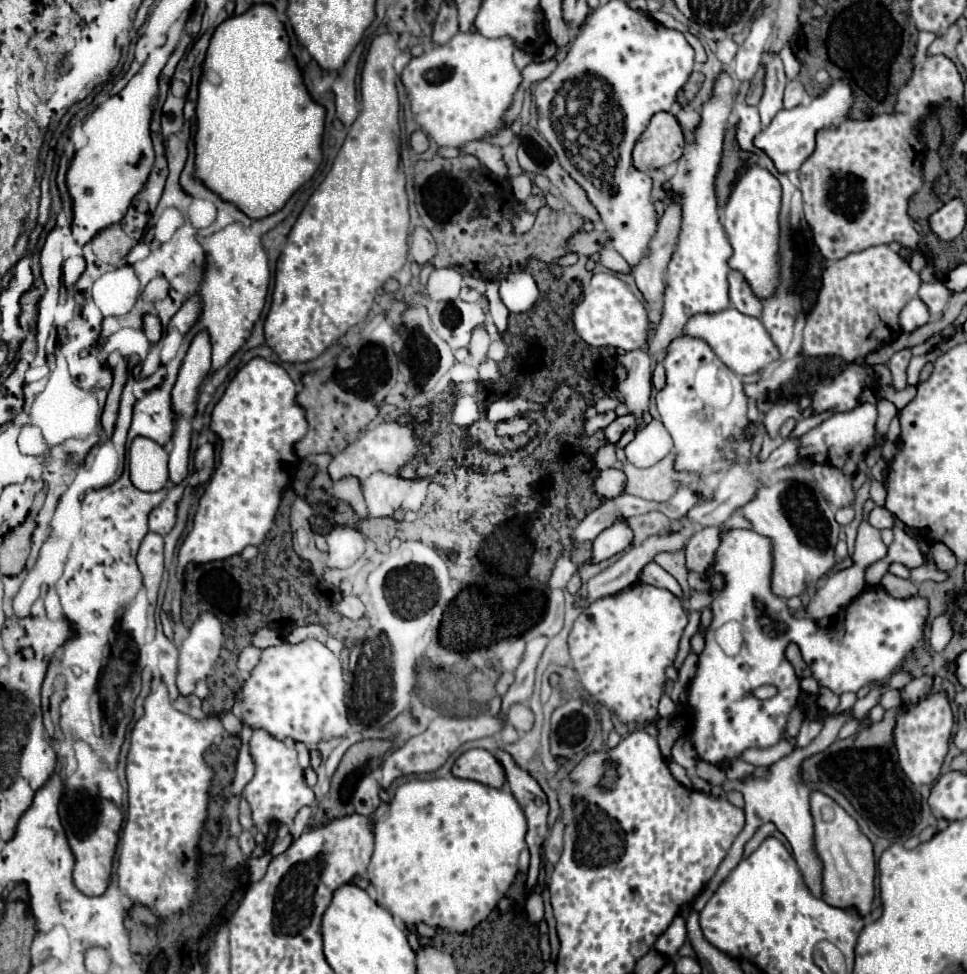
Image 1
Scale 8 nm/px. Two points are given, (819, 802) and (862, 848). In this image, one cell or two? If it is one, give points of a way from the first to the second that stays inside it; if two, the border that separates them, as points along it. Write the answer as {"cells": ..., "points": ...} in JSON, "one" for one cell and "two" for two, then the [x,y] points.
{"cells":"one","points":[[838,810]]}

